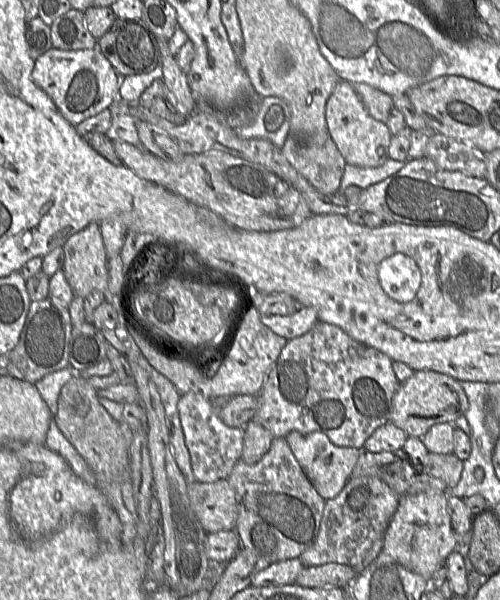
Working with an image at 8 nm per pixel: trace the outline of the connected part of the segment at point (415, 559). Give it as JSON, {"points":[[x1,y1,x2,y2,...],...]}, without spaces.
{"points":[[448,492,400,495,398,507,383,535,381,552,430,581,439,565,460,544,451,527,447,499]]}

